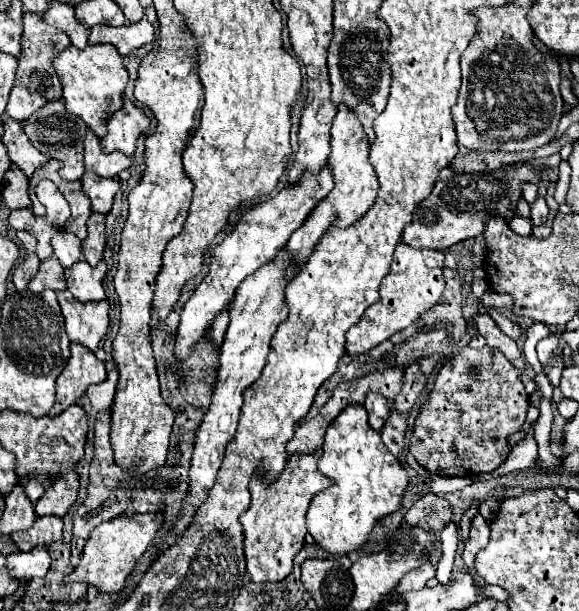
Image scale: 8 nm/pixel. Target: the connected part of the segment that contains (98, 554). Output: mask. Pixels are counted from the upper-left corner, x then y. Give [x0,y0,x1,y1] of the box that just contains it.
[67,508,163,594]

